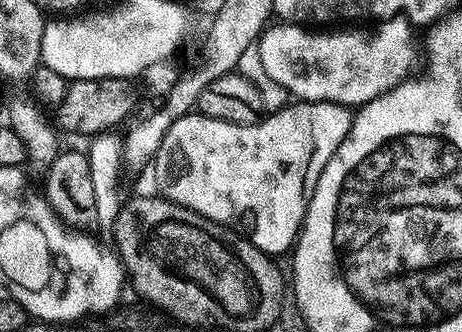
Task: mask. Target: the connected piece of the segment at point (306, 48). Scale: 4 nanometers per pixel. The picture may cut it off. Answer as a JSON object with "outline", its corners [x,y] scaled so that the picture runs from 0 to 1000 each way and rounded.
{"outline":[[[848,48],[844,60],[823,60],[810,75],[812,87],[801,96],[794,78],[768,78],[762,96],[716,96],[725,90],[684,90],[673,78],[652,72],[626,72],[619,66],[595,66],[571,84],[565,111],[556,127],[561,160],[565,163],[565,187],[574,196],[574,223],[582,223],[582,235],[608,247],[608,259],[617,259],[623,280],[632,292],[645,295],[649,304],[693,301],[695,307],[712,307],[714,313],[749,313],[753,319],[792,319],[801,301],[814,301],[825,283],[833,283],[861,262],[892,226],[890,214],[898,205],[898,178],[907,169],[907,145],[898,136],[898,96],[887,60],[870,48]]]}

